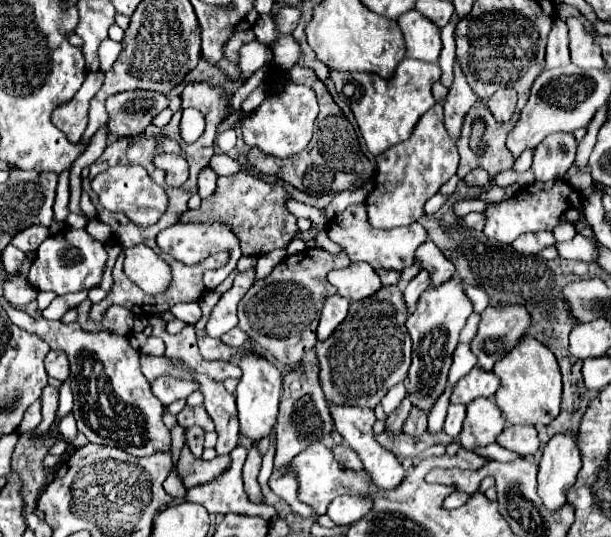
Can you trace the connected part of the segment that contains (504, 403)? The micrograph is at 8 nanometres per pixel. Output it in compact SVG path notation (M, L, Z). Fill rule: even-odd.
M525 337L515 349L507 353L501 361L495 363L493 373L501 379L501 387L495 393L495 403L497 407L505 413L505 419L511 425L549 425L557 415L559 415L559 405L561 405L561 373L555 355L537 339Z

